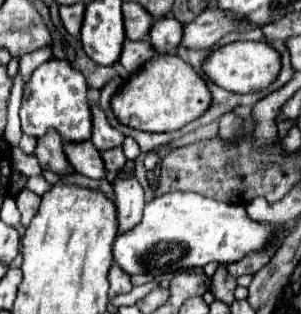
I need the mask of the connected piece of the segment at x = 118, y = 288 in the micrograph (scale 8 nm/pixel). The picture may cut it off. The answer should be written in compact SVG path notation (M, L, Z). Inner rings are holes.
M112 264L110 266L108 280L110 280L110 292L108 292L110 298L120 296L120 294L128 294L134 288L132 286L132 280L130 280L130 274L122 272L122 268L118 268L118 264Z

